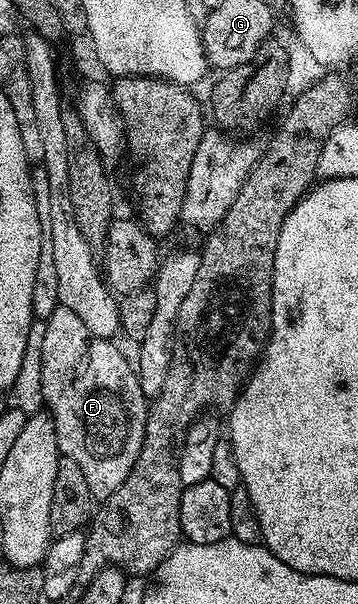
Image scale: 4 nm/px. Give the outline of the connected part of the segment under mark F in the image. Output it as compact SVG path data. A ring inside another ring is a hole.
M57 307L50 314L48 320L45 321L45 329L47 334L43 338L43 398L45 399L45 408L55 422L55 434L57 435L57 450L60 455L71 458L83 470L83 475L87 477L87 486L91 489L94 501L104 502L108 496L115 494L115 490L119 490L119 486L123 486L123 482L131 474L131 470L135 466L135 462L139 458L139 450L143 446L143 438L145 437L145 420L149 416L147 407L147 397L139 386L139 378L137 377L134 365L113 345L112 339L96 336L91 334L91 330L87 330L87 325L79 318L79 314L75 314L75 310L67 310L66 308Z

